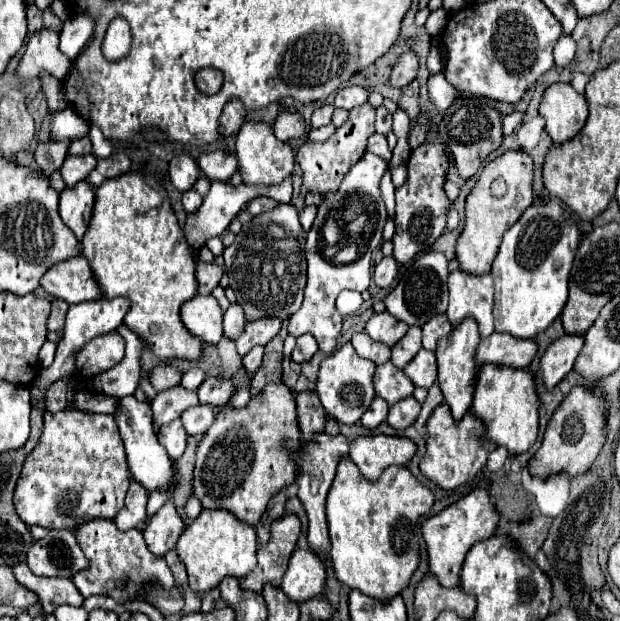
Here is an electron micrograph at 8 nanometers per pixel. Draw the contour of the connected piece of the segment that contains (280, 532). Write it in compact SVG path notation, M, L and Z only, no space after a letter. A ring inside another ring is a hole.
M286 514L270 526L270 542L258 550L258 568L240 580L242 590L260 594L264 584L280 586L288 558L296 546L300 534L300 520L294 514Z

